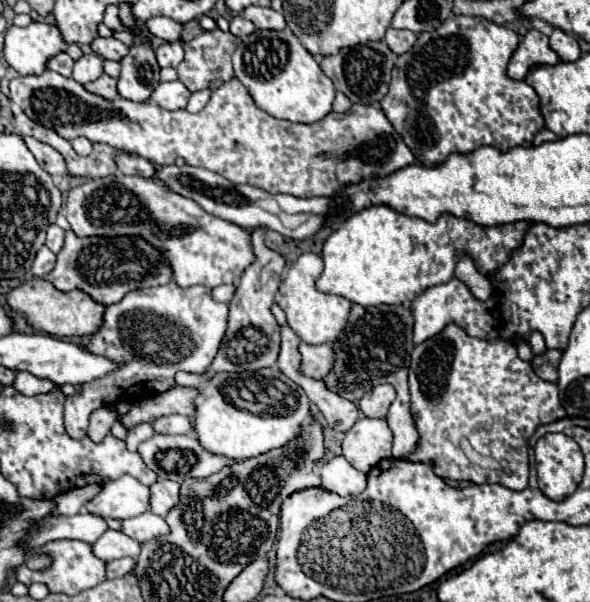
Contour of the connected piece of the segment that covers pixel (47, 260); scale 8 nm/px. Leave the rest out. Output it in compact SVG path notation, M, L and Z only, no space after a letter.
M43 245L35 255L31 271L35 277L45 277L53 267L55 267L55 253Z

